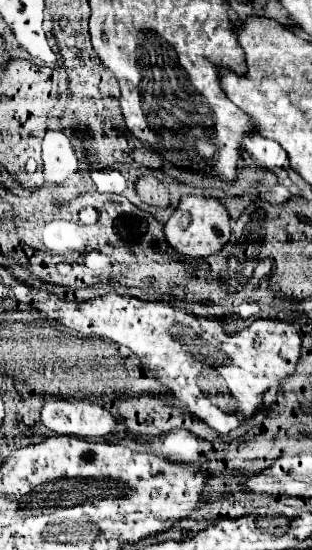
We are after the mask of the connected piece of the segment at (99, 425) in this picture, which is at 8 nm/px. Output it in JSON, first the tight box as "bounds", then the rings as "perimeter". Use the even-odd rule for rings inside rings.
{"bounds":[41,400,117,437],"perimeter":[[[50,400],[43,405],[41,421],[57,435],[105,437],[117,425],[105,407],[90,401]]]}

